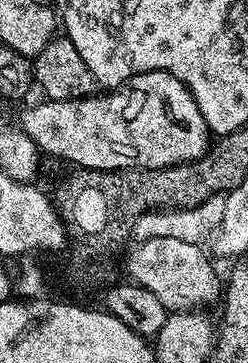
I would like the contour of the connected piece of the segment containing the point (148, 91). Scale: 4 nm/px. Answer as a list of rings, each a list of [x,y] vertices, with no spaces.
[[[168,70],[140,73],[123,86],[88,95],[78,100],[50,101],[26,109],[18,122],[24,134],[34,140],[41,153],[64,158],[79,169],[110,171],[164,169],[201,158],[210,145],[210,131],[198,112],[192,93]]]

